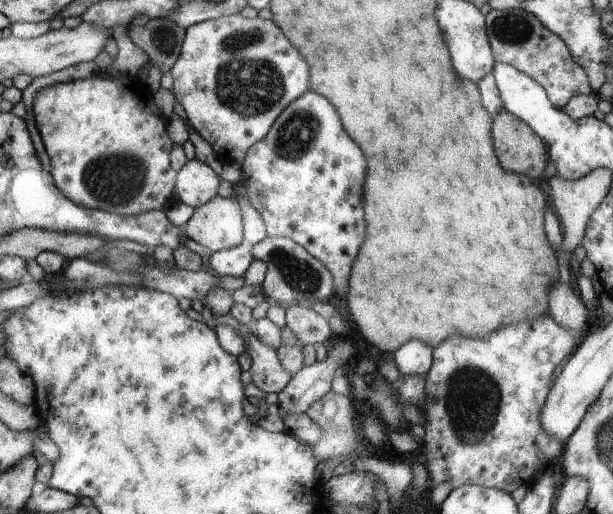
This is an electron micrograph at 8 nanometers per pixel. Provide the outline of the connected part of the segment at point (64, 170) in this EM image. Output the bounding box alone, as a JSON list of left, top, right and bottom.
[32,74,178,216]

